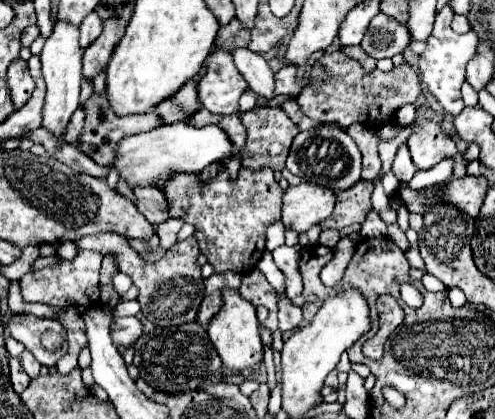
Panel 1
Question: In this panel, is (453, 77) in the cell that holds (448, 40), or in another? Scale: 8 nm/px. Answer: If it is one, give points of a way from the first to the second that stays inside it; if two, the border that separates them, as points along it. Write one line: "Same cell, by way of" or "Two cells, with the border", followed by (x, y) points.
Same cell, by way of (454, 59)

